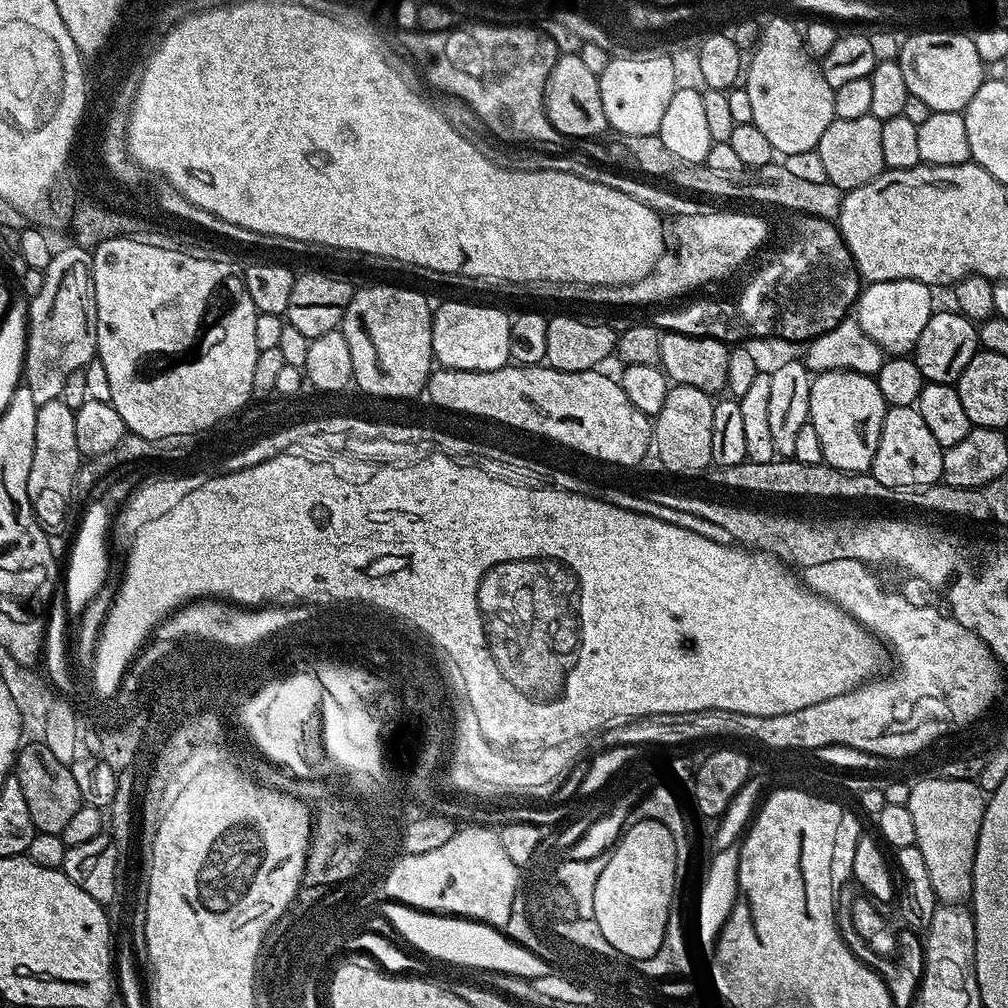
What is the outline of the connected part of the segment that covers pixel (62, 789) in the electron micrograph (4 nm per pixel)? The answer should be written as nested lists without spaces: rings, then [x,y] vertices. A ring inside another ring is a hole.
[[[28,742],[21,747],[16,753],[14,779],[18,786],[22,786],[22,795],[26,797],[26,806],[37,832],[63,833],[66,822],[70,822],[70,818],[74,818],[82,807],[78,783],[74,780],[71,767],[58,762],[46,746]]]

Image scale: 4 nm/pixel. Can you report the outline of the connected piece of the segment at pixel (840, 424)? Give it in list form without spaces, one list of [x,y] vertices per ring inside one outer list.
[[[850,370],[817,372],[811,377],[808,423],[814,426],[826,464],[843,472],[864,474],[871,469],[889,405],[884,403],[875,376]]]

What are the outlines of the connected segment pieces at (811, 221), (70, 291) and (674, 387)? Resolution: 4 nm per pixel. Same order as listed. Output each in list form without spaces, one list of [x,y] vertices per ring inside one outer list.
[[[817,216],[797,219],[776,256],[764,263],[742,286],[739,296],[732,298],[687,299],[682,303],[659,309],[652,323],[662,332],[680,333],[690,337],[708,337],[732,346],[748,339],[780,337],[793,342],[810,342],[847,319],[862,291],[862,277],[857,270],[839,227],[830,220]]]
[[[71,246],[55,253],[48,268],[43,269],[45,282],[38,296],[28,304],[28,334],[24,341],[22,384],[30,390],[37,406],[54,402],[62,394],[62,385],[74,370],[84,369],[96,355],[96,303],[92,277],[92,252],[87,248]]]
[[[672,384],[666,394],[666,402],[662,402],[662,410],[654,417],[654,456],[660,459],[660,464],[668,472],[676,476],[696,476],[699,472],[707,473],[713,467],[712,451],[714,450],[714,400],[709,393],[698,390],[698,386],[686,386],[685,384]]]

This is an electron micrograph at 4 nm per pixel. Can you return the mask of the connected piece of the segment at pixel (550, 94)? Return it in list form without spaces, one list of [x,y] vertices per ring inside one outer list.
[[[578,54],[557,55],[554,70],[550,70],[550,78],[544,91],[544,109],[561,137],[573,136],[576,140],[600,138],[609,131],[606,113],[602,106],[602,94],[599,93],[599,75],[589,70]]]

